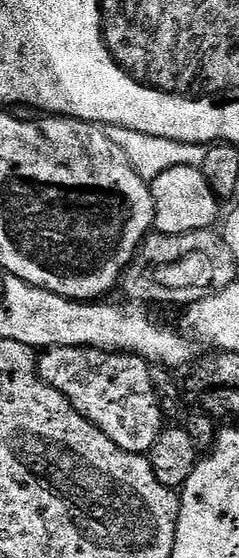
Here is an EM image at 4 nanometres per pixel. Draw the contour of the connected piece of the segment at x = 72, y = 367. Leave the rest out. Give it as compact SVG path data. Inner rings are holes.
M58 347L43 350L38 357L38 376L50 387L66 395L66 399L70 399L72 406L91 425L98 427L98 431L102 431L115 445L131 453L147 454L162 432L160 401L156 398L156 385L152 382L151 371L153 372L149 362L134 353L113 353L103 349Z

